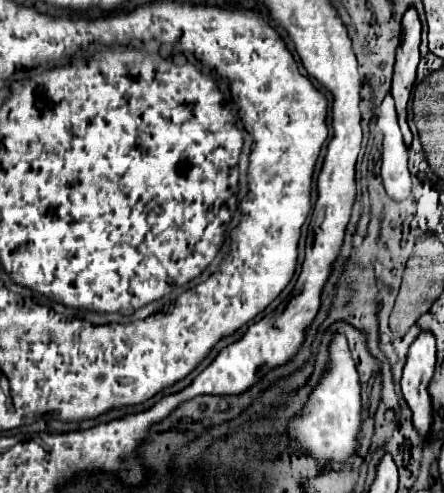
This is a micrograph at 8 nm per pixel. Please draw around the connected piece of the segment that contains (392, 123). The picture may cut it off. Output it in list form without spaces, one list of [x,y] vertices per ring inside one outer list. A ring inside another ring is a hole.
[[[388,93],[380,105],[378,129],[384,135],[382,141],[382,181],[390,199],[406,201],[412,191],[412,175],[408,169],[410,149],[404,143],[398,127],[398,115],[392,93]]]

